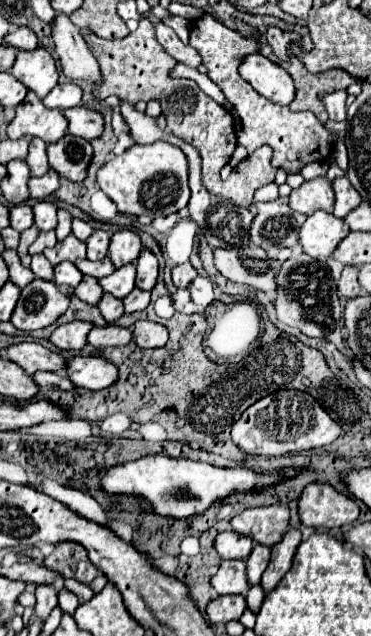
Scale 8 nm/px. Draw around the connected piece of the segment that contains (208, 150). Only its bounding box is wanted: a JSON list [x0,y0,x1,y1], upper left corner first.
[82,18,254,208]

